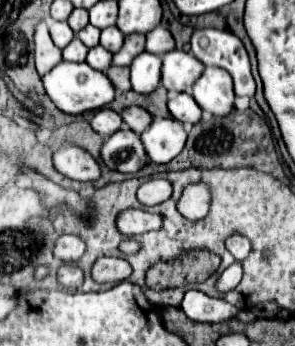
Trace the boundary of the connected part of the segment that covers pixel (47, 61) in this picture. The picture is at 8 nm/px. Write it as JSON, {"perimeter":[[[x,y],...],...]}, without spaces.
{"perimeter":[[[44,22],[38,24],[36,36],[34,36],[34,58],[36,58],[36,70],[44,76],[52,66],[62,62],[62,50],[54,46],[48,28]]]}

